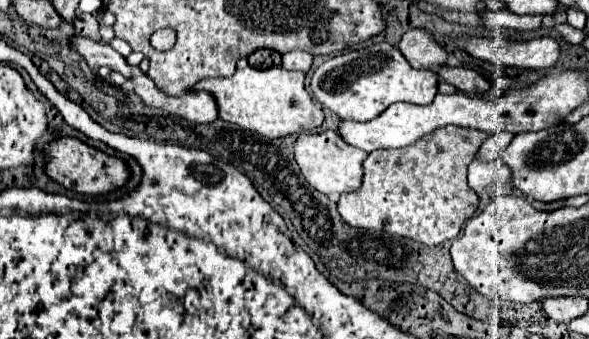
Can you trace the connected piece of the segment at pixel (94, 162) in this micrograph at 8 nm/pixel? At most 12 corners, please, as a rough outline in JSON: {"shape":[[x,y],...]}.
{"shape":[[77,138],[51,142],[45,172],[83,196],[125,188],[131,170]]}

